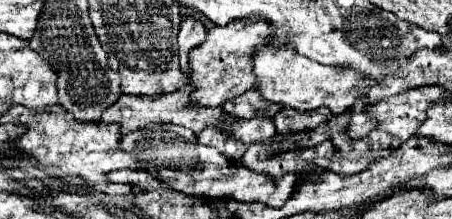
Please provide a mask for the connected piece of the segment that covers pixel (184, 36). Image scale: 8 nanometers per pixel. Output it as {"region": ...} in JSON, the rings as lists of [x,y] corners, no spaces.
{"region":[[[186,17],[178,33],[178,53],[180,53],[180,65],[184,73],[190,71],[186,67],[190,61],[190,51],[198,47],[198,43],[202,43],[204,39],[206,39],[206,27],[202,25],[202,21],[198,21],[196,17]]]}

